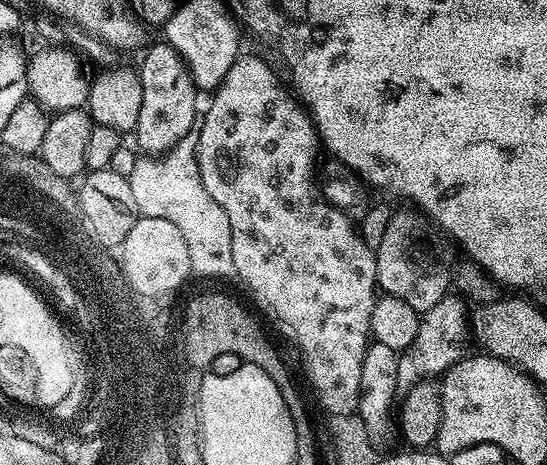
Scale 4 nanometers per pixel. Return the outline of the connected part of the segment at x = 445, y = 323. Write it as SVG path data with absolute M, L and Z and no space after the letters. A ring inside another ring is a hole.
M449 293L442 301L438 301L438 305L434 305L434 309L423 312L414 345L398 354L397 392L407 393L420 383L439 380L454 365L458 365L458 361L466 358L470 351L470 311L464 306L466 303L463 298Z

